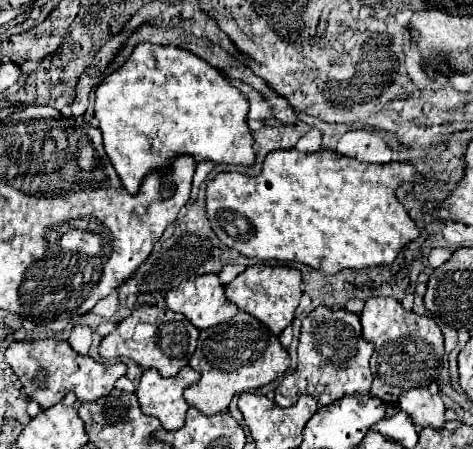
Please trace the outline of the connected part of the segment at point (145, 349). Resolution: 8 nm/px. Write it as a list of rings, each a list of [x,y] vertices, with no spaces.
[[[142,305],[132,311],[118,329],[106,335],[100,343],[100,355],[104,359],[130,357],[142,369],[158,369],[164,377],[174,377],[182,367],[188,365],[198,341],[198,329],[184,317],[170,309],[160,309],[156,305]]]

